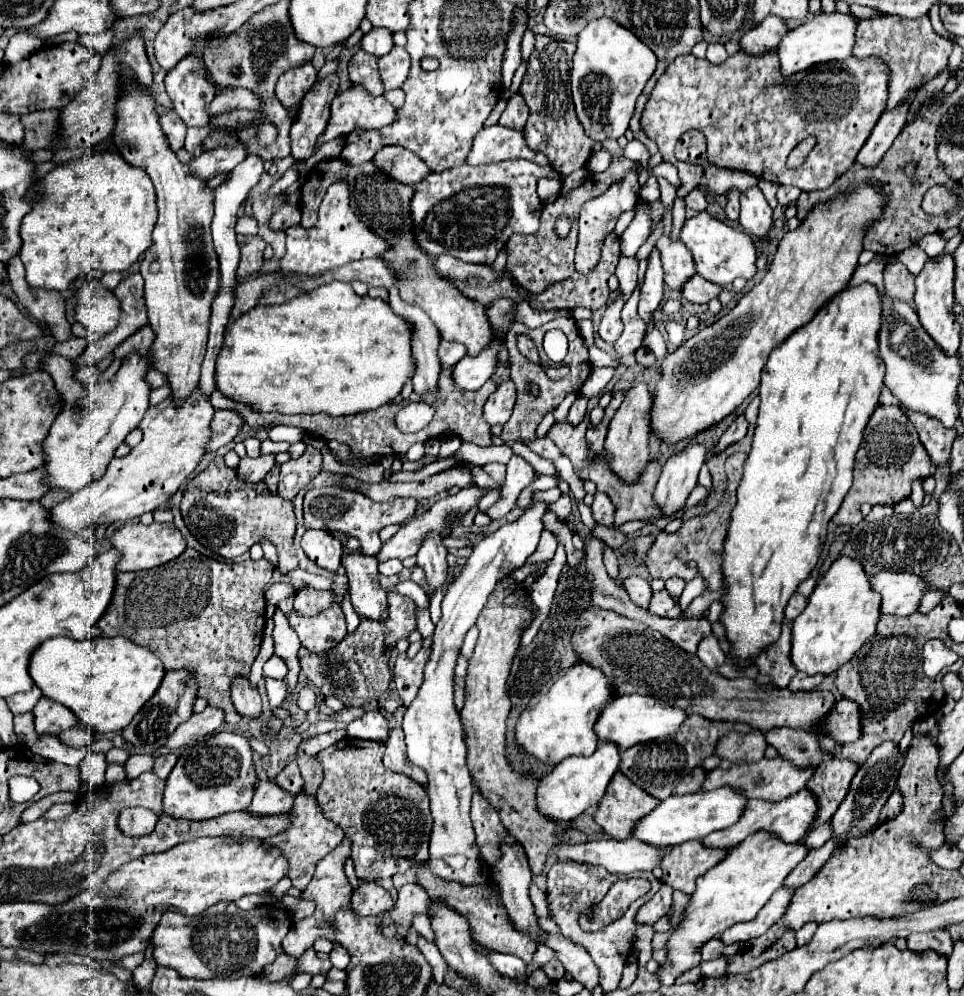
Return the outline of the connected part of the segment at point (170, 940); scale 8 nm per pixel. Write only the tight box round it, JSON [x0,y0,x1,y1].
[150,903,290,979]

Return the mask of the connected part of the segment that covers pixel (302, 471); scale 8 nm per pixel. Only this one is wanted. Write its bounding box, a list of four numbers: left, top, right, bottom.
[278,447,322,501]

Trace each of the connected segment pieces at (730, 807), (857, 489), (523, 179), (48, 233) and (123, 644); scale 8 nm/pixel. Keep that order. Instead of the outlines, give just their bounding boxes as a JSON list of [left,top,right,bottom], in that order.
[[632,789,744,847],[834,405,936,525],[410,159,558,265],[20,151,156,291],[28,637,164,733]]

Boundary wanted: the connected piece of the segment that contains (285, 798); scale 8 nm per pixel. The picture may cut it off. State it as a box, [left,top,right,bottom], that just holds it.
[246,781,296,815]

